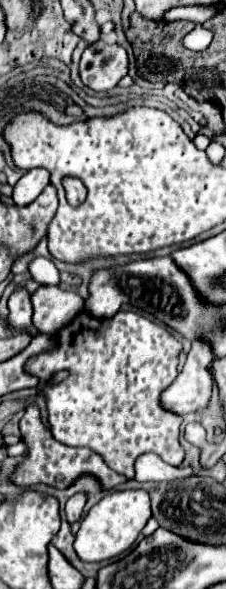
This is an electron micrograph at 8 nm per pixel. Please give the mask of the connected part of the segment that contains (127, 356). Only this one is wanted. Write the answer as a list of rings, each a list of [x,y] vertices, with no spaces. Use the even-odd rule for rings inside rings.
[[[82,311],[74,321],[70,321],[66,327],[58,331],[56,341],[56,351],[42,353],[38,357],[28,359],[26,363],[26,371],[40,377],[38,391],[44,393],[48,399],[48,423],[52,435],[60,443],[94,449],[96,453],[100,453],[100,457],[110,469],[114,469],[120,475],[126,475],[128,479],[134,479],[136,459],[148,452],[155,453],[166,463],[178,467],[184,459],[184,449],[178,443],[178,429],[182,417],[164,411],[158,401],[160,393],[178,375],[176,365],[178,353],[182,351],[182,343],[176,337],[172,337],[170,328],[157,320],[130,311],[118,311],[110,319],[96,319]],[[62,369],[68,369],[69,376],[58,385],[46,385],[48,377],[54,371]]]

